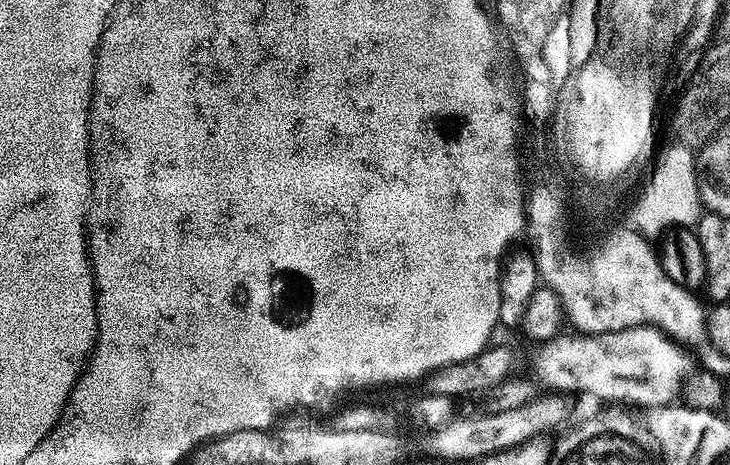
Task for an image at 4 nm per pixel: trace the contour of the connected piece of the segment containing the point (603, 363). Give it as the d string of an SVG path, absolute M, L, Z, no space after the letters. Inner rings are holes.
M654 327L572 336L570 340L560 338L545 343L539 349L541 352L536 360L534 376L544 388L585 392L596 400L609 400L612 406L651 410L675 405L694 372L693 353L688 353L683 343Z

